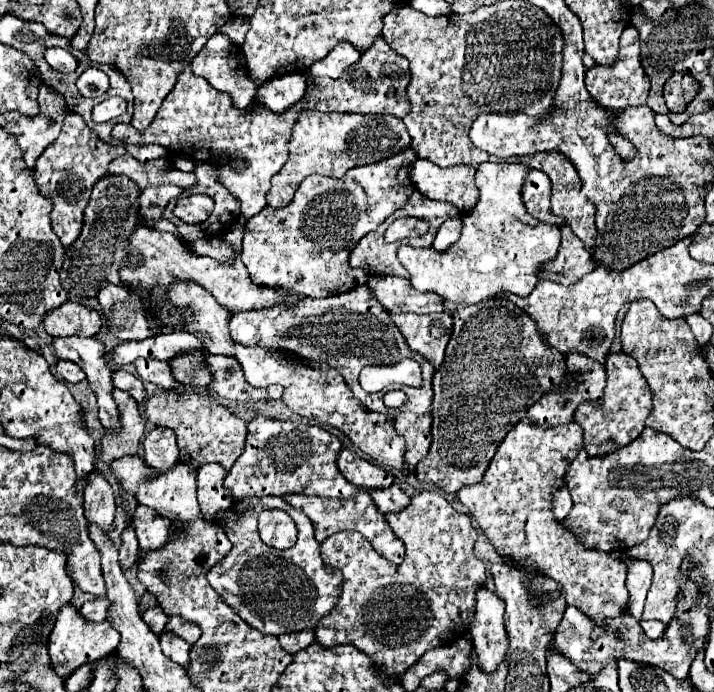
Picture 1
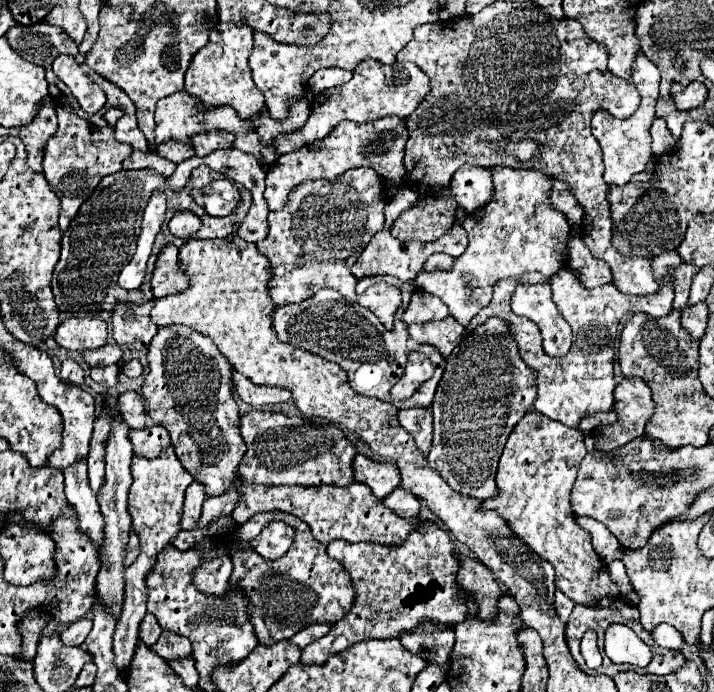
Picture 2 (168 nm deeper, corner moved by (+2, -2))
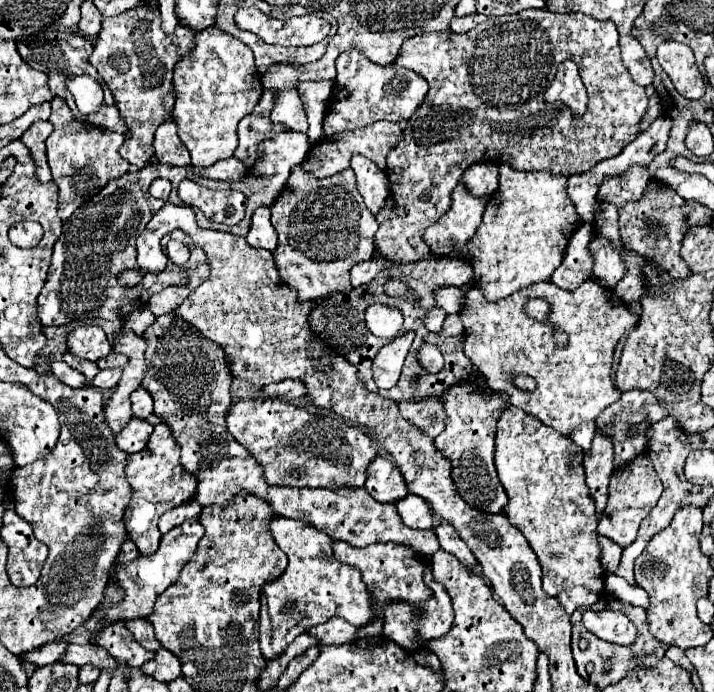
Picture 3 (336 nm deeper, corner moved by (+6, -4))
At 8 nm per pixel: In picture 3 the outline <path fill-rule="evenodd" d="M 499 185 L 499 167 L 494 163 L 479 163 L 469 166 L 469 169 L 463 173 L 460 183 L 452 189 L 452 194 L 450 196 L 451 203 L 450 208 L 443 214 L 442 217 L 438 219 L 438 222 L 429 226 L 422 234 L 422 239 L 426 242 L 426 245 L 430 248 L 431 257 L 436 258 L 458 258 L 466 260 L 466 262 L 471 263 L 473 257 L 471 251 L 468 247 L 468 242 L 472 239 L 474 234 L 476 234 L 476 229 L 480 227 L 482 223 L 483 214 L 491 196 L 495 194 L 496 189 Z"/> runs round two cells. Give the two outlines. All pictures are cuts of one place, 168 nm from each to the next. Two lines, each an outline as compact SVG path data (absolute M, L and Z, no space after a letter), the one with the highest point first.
M494 163L473 164L463 173L461 181L470 194L491 197L498 189L499 167Z
M460 181L460 183L452 189L450 198L450 208L446 214L443 214L442 217L438 219L438 222L425 230L424 234L422 234L422 239L430 248L431 257L458 258L471 263L473 257L467 244L474 234L476 234L476 229L480 227L485 208L487 208L491 197L477 197L470 194L470 191L468 191L466 186L463 185L463 182Z

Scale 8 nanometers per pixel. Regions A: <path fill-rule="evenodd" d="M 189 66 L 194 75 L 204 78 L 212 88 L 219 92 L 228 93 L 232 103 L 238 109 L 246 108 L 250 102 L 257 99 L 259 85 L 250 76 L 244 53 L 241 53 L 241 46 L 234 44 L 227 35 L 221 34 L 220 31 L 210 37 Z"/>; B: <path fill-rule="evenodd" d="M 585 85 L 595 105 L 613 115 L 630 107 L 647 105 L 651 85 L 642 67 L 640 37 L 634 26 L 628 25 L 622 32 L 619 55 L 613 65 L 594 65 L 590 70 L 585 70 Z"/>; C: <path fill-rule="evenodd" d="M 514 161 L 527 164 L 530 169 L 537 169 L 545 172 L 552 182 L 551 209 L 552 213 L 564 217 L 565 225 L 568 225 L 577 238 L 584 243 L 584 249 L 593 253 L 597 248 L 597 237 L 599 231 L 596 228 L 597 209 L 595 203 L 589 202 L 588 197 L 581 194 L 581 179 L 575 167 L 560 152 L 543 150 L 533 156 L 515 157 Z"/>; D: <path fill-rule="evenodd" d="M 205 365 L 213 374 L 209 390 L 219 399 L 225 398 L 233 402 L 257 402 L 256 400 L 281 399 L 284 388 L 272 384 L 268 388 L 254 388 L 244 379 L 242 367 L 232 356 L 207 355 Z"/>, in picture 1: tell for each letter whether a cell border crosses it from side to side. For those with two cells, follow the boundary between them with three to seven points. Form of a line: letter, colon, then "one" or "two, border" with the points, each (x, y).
A: one
B: one
C: one
D: one

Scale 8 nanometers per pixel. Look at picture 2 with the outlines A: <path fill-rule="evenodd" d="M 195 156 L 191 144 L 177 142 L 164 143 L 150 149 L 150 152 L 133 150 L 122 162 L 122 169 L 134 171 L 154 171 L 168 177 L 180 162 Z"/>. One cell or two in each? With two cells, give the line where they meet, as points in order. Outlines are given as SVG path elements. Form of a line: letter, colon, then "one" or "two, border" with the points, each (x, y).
A: two, border (154, 148), (160, 156), (171, 160), (176, 165)

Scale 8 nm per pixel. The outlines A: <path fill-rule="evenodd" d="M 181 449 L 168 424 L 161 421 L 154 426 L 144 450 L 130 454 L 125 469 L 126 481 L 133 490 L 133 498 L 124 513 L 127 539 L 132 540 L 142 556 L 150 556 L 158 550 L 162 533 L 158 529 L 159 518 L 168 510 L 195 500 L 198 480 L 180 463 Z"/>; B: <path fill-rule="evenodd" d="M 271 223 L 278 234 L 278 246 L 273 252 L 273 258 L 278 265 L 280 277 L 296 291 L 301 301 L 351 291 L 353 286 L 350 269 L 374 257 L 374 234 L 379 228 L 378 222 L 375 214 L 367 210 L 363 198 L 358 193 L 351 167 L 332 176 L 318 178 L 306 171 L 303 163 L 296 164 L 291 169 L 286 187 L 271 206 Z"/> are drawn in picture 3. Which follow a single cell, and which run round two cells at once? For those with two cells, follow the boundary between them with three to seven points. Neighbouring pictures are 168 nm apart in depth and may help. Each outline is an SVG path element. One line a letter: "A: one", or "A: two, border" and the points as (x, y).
A: one
B: one

